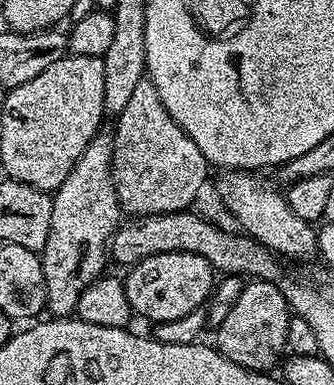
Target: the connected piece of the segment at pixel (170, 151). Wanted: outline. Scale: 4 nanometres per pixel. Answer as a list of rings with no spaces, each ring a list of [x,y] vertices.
[[[146,78],[139,82],[139,87],[134,90],[127,106],[123,106],[121,113],[116,116],[115,124],[117,124],[117,132],[115,131],[113,136],[113,180],[117,184],[117,201],[121,204],[122,213],[136,218],[138,216],[154,216],[164,212],[183,212],[192,209],[194,207],[193,203],[197,200],[197,195],[201,192],[201,187],[205,184],[205,179],[209,176],[211,165],[206,160],[203,150],[199,150],[199,146],[195,146],[195,142],[191,142],[191,138],[181,129],[179,122],[175,122],[175,118],[171,118],[171,114],[167,114],[167,106],[163,106],[163,102],[159,98],[159,90],[155,90],[155,86],[150,80]]]

